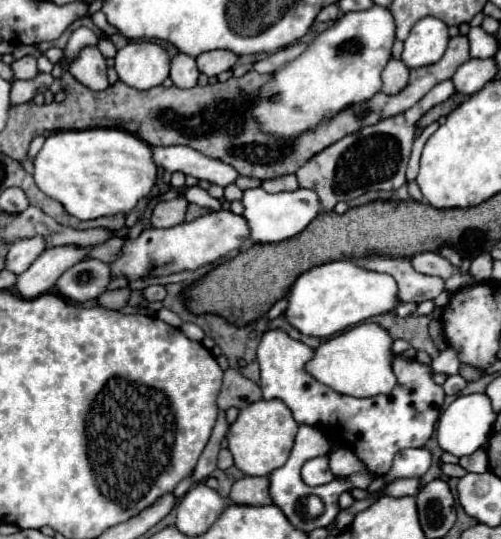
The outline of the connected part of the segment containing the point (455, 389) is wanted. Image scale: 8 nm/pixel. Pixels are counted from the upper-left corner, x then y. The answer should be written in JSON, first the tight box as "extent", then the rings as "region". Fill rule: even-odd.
{"extent":[444,374,466,394],"region":[[[460,374],[448,376],[448,380],[444,382],[444,392],[446,394],[460,394],[464,388],[466,388],[466,380]]]}

